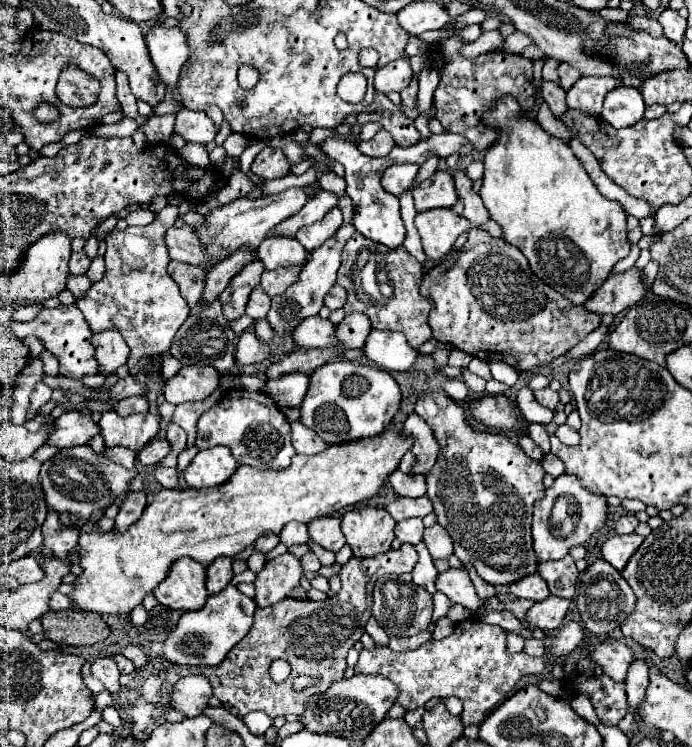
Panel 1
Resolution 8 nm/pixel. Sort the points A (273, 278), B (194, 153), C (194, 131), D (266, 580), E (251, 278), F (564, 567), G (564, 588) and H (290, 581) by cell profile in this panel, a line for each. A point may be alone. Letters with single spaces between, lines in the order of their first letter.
A
B
C
D H
E
F G

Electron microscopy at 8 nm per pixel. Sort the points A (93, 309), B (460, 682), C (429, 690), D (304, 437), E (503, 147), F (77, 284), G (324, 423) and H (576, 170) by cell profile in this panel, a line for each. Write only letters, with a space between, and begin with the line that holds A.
A
B C
D
E H
F
G

